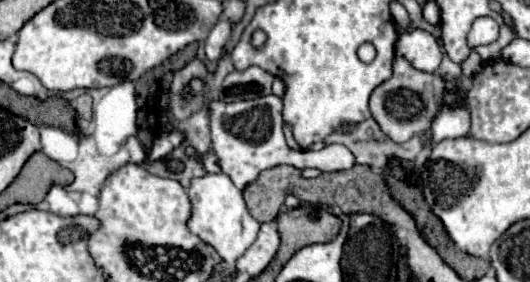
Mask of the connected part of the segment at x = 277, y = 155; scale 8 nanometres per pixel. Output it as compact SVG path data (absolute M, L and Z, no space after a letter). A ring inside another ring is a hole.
M268 94L258 100L244 100L244 102L210 102L210 132L212 132L212 150L218 156L218 166L222 172L226 172L232 182L244 190L250 182L250 178L256 178L262 170L290 164L294 168L318 168L318 170L346 170L354 166L354 156L348 148L340 144L330 144L322 148L320 152L298 152L290 150L284 140L282 132L282 98ZM246 166L252 166L246 168Z

